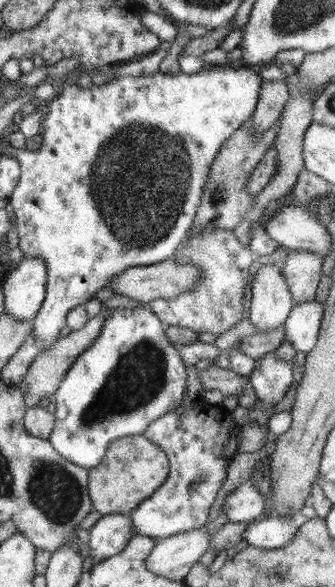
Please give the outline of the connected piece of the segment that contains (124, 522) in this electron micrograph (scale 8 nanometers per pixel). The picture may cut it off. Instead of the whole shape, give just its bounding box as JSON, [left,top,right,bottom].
[88,513,135,564]

